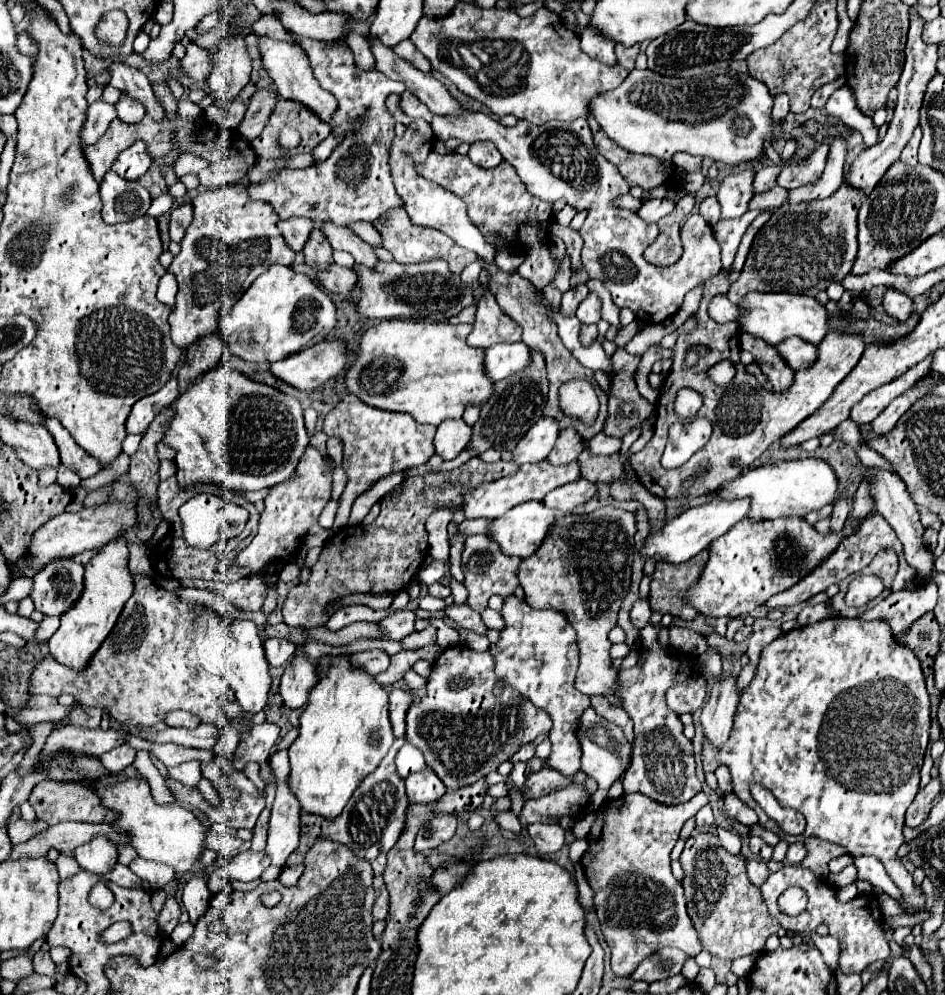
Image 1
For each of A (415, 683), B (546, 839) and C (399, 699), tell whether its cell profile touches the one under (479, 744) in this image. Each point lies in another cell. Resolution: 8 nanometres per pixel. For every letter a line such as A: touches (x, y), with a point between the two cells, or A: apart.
A: touches (426, 691)
B: apart
C: touches (405, 717)

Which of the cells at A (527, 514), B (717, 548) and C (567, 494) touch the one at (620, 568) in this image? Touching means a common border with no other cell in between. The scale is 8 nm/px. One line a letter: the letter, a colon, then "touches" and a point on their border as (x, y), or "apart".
A: touches (543, 537)
B: apart
C: touches (567, 512)

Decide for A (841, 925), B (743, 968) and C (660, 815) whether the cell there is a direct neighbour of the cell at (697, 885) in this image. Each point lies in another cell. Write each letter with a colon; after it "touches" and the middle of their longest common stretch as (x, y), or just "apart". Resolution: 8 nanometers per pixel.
A: touches (768, 908)
B: touches (747, 954)
C: touches (690, 917)

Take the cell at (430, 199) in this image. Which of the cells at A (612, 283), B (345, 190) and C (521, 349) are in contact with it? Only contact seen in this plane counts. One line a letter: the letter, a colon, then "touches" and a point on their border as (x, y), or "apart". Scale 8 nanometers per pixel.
A: touches (432, 131)
B: touches (391, 174)
C: apart

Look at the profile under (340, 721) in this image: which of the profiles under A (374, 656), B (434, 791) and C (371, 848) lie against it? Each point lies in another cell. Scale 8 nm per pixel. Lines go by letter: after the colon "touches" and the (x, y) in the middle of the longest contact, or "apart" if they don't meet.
A: touches (358, 667)
B: apart
C: touches (353, 792)

